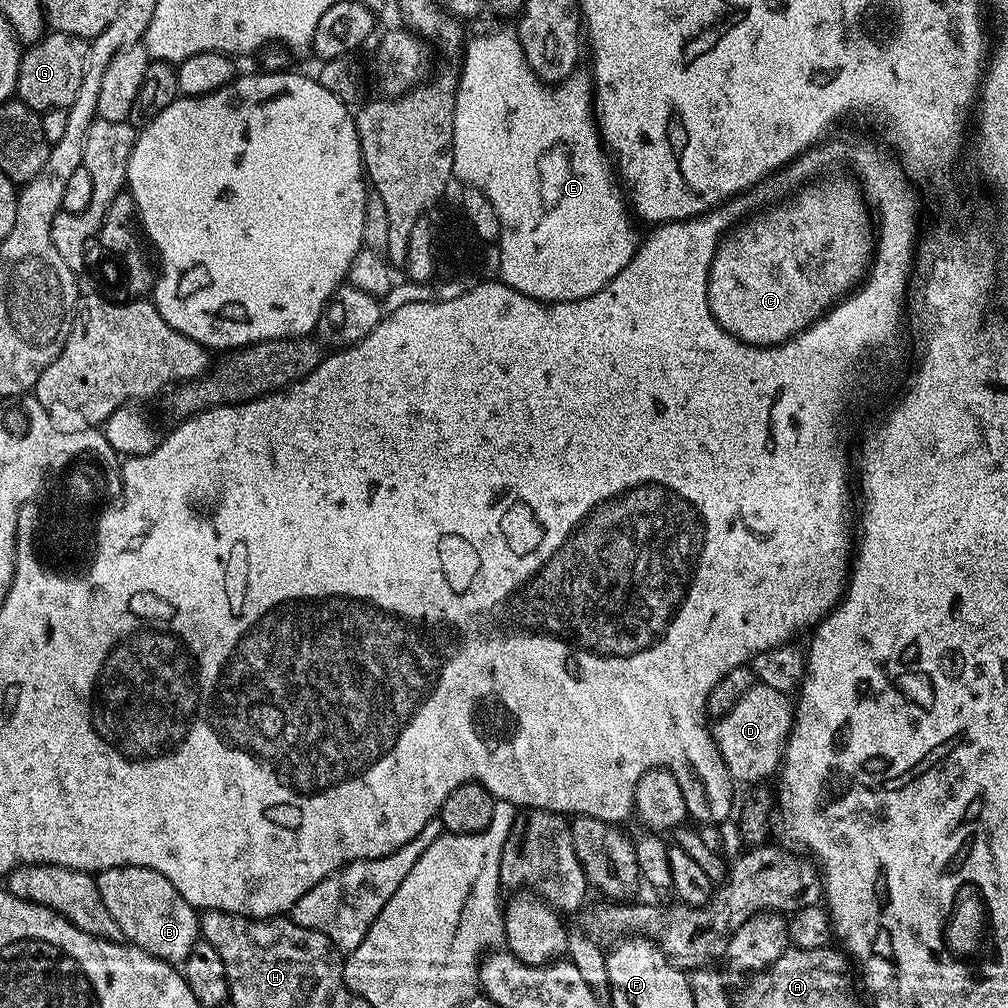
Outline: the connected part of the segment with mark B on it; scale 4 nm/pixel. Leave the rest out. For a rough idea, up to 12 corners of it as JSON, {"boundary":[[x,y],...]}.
{"boundary":[[126,866],[96,876],[127,943],[183,965],[200,918],[170,878]]}

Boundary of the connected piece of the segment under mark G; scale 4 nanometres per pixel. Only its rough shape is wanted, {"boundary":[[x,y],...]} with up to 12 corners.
{"boundary":[[49,31],[23,49],[15,95],[69,108],[89,41]]}

